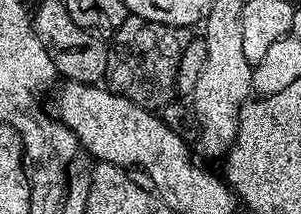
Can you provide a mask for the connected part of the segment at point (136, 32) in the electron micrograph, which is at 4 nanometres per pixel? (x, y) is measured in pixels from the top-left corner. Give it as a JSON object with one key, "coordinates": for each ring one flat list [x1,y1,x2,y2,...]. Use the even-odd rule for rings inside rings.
{"coordinates":[[127,16,126,22,115,29,108,45,108,85,115,93,132,99,151,111,171,104,176,90,176,67,184,47,192,39,189,28,177,25,157,25,142,17]]}

